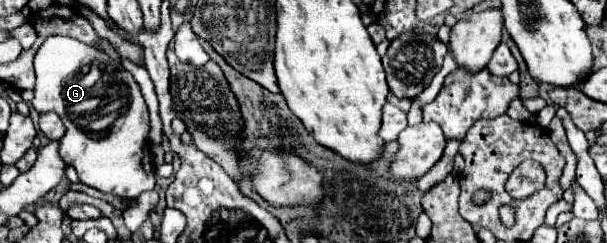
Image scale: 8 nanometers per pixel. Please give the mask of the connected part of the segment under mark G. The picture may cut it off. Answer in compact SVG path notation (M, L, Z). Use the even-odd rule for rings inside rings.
M49 37L35 55L35 99L33 107L37 111L55 111L65 123L65 135L59 141L59 155L63 161L73 167L81 183L101 191L121 197L137 197L143 191L155 187L155 165L151 161L151 149L147 143L149 133L149 113L147 103L141 95L141 89L133 75L125 71L117 61L109 61L99 49L85 45L73 37ZM111 113L111 125L95 125L97 119Z

